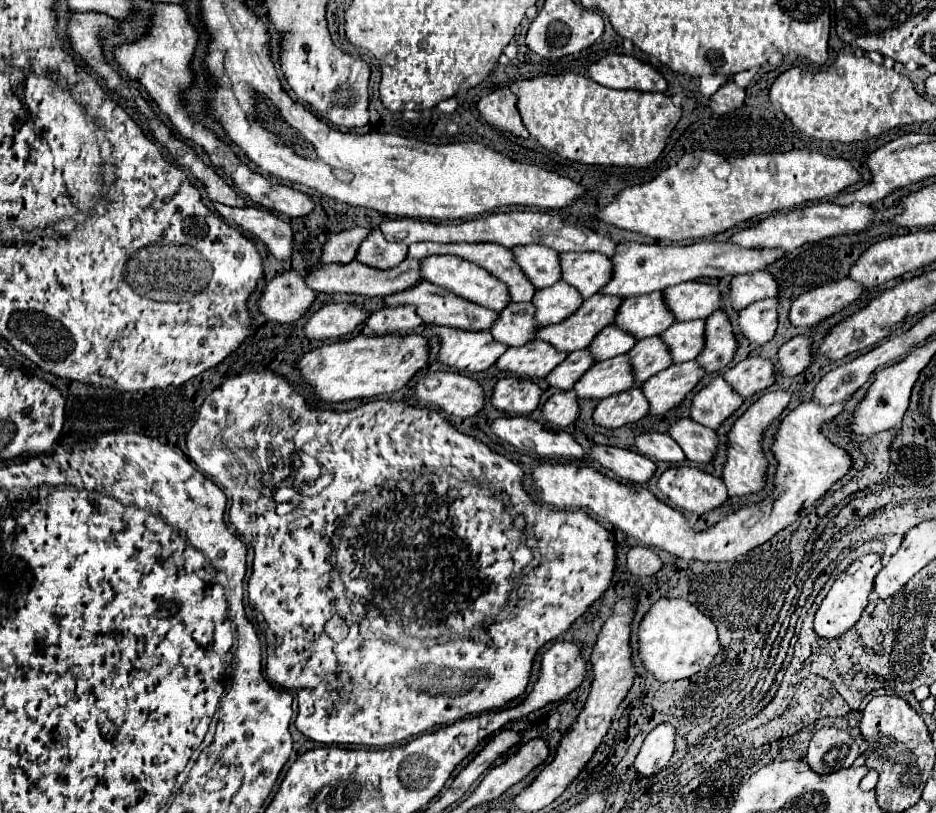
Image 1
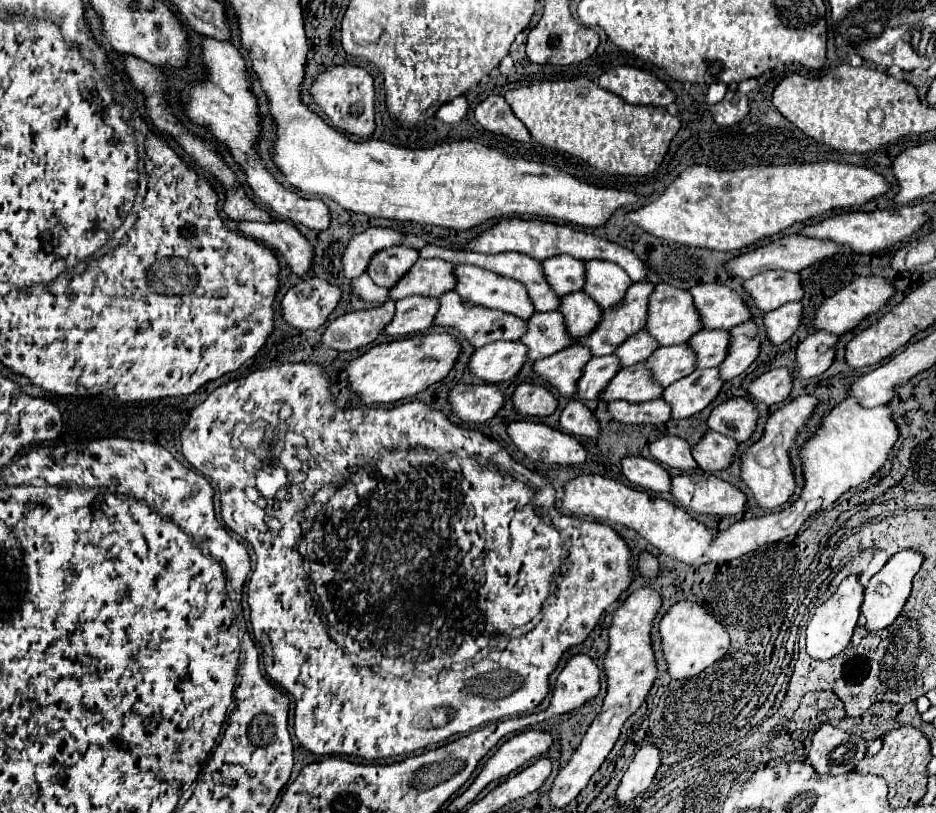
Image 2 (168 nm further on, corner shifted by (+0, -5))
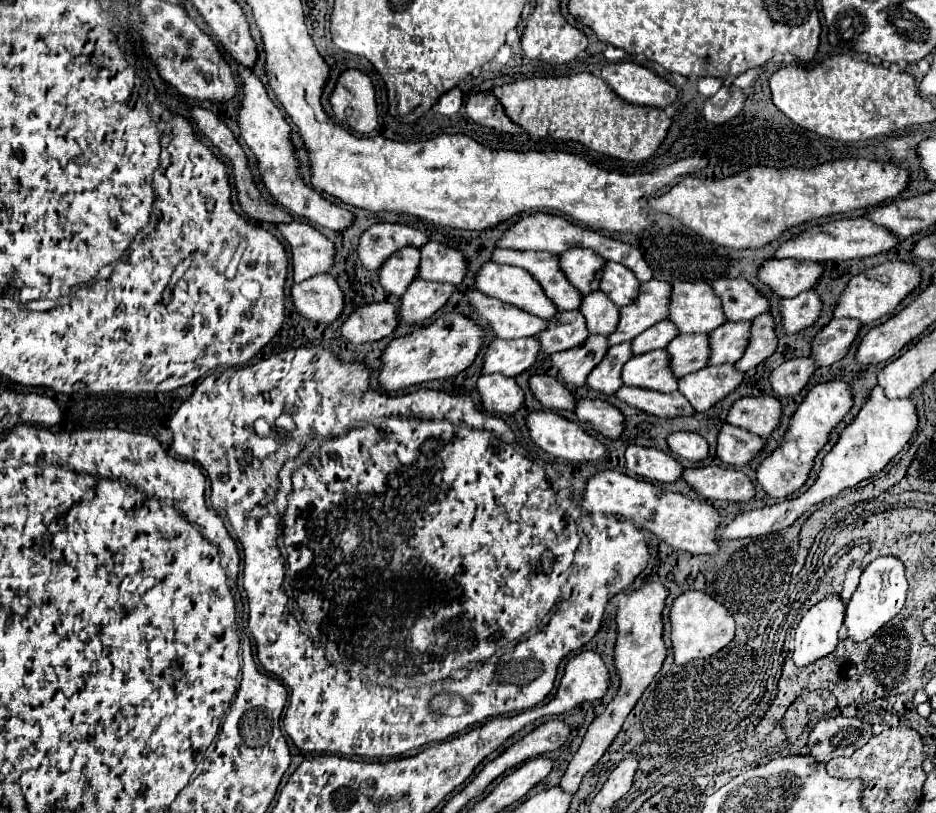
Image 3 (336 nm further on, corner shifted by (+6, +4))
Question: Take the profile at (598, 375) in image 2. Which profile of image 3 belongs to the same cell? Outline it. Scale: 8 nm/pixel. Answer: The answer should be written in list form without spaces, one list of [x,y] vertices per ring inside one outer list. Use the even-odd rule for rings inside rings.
[[[631,342],[611,346],[607,350],[607,358],[603,358],[603,362],[599,362],[599,366],[595,366],[595,370],[591,370],[591,374],[587,378],[587,386],[591,390],[601,392],[601,394],[617,392],[617,388],[623,384],[621,382],[621,368],[631,356],[633,356]]]

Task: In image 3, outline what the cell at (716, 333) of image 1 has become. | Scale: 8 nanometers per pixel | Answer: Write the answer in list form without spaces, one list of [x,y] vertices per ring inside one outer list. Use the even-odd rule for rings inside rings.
[[[761,314],[751,320],[751,342],[747,342],[747,350],[743,352],[743,358],[735,362],[733,366],[741,372],[755,368],[759,362],[769,358],[777,346],[775,336],[775,322],[771,314]]]

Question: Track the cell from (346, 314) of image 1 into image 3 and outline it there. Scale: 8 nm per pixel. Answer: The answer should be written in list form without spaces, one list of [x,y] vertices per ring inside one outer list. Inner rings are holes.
[[[375,302],[351,312],[339,332],[353,344],[365,344],[391,336],[397,324],[397,308],[391,302]]]

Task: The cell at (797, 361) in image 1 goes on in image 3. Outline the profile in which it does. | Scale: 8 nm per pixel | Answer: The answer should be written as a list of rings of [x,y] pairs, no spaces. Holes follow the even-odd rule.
[[[833,318],[827,326],[823,326],[811,342],[811,358],[815,360],[815,364],[829,366],[839,362],[839,358],[847,354],[859,328],[861,322],[849,318]]]

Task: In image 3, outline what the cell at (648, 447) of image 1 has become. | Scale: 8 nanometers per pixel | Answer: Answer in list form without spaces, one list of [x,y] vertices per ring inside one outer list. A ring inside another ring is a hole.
[[[673,432],[667,436],[667,446],[673,456],[685,458],[689,462],[699,462],[707,458],[709,446],[703,436],[693,432]]]

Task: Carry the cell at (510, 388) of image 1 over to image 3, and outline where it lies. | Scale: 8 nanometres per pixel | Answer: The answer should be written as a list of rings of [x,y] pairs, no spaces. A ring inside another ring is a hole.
[[[545,374],[531,376],[529,390],[535,396],[535,400],[539,400],[545,408],[551,408],[551,410],[573,410],[575,408],[573,394],[551,376],[545,376]]]

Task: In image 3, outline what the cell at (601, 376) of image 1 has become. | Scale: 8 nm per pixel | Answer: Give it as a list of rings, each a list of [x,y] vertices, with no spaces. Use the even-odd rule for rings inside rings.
[[[653,350],[647,354],[633,356],[627,366],[623,366],[623,384],[635,388],[647,388],[657,392],[677,390],[677,378],[669,368],[669,358],[665,350]]]

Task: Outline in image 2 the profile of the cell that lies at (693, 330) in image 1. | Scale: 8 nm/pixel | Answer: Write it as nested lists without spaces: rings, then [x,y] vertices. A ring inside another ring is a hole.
[[[713,329],[699,331],[689,341],[693,351],[697,351],[699,367],[719,367],[727,357],[729,343],[731,343],[729,331],[713,331]]]

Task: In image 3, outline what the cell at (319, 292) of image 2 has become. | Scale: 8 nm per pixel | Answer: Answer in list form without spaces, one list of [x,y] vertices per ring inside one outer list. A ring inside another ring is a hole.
[[[317,274],[315,278],[307,278],[299,284],[291,286],[291,300],[295,310],[307,318],[307,320],[315,320],[315,322],[333,322],[341,310],[343,310],[343,292],[339,290],[335,278],[331,278],[329,274]]]

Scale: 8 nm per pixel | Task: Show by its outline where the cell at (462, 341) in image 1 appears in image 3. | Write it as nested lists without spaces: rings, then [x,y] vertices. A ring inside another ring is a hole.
[[[495,338],[485,350],[483,374],[499,372],[503,376],[517,376],[527,370],[539,354],[539,342],[535,338],[501,340]]]

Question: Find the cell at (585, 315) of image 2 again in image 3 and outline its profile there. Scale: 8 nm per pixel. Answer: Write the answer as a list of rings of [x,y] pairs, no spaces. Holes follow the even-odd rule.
[[[597,290],[595,294],[585,294],[579,312],[585,316],[589,334],[607,336],[619,322],[619,306],[615,306],[601,290]]]

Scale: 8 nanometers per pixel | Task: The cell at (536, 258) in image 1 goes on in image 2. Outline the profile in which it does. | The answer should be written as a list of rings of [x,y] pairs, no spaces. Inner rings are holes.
[[[557,255],[557,259],[547,259],[543,263],[549,285],[563,297],[585,287],[585,261],[571,255]]]

